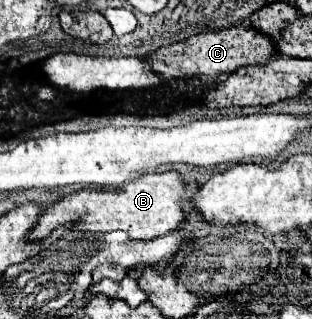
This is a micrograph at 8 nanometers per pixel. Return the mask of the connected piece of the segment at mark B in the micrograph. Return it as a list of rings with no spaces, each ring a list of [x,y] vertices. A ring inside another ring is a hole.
[[[176,172],[144,174],[116,188],[78,190],[70,196],[64,196],[56,204],[48,206],[26,238],[30,242],[40,242],[48,238],[54,228],[66,224],[72,230],[82,230],[92,234],[124,230],[132,240],[152,240],[176,230],[178,224],[184,222],[184,212],[180,208],[182,196],[184,196],[184,182]]]

